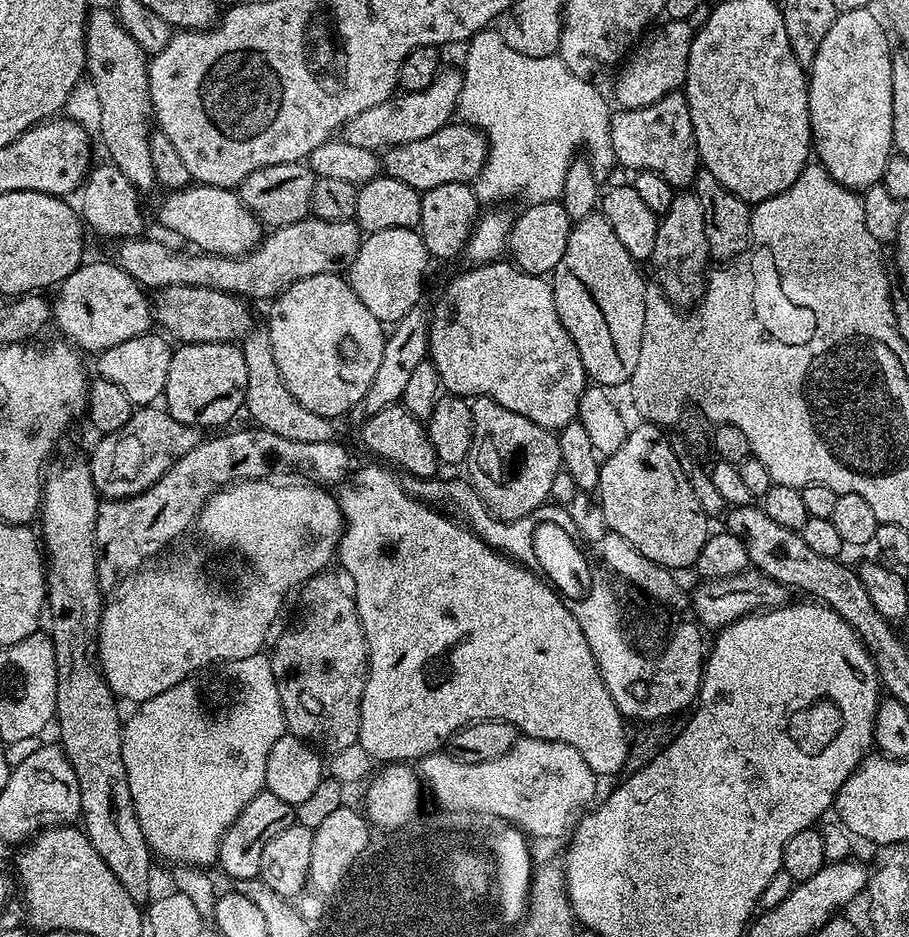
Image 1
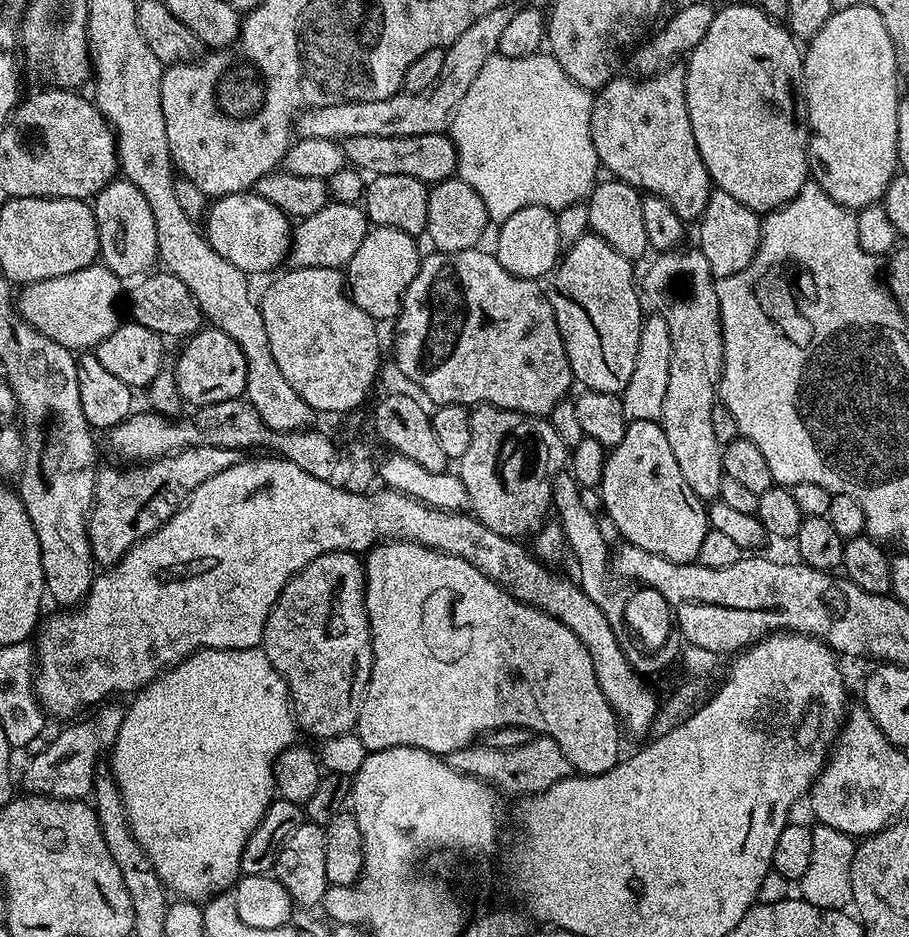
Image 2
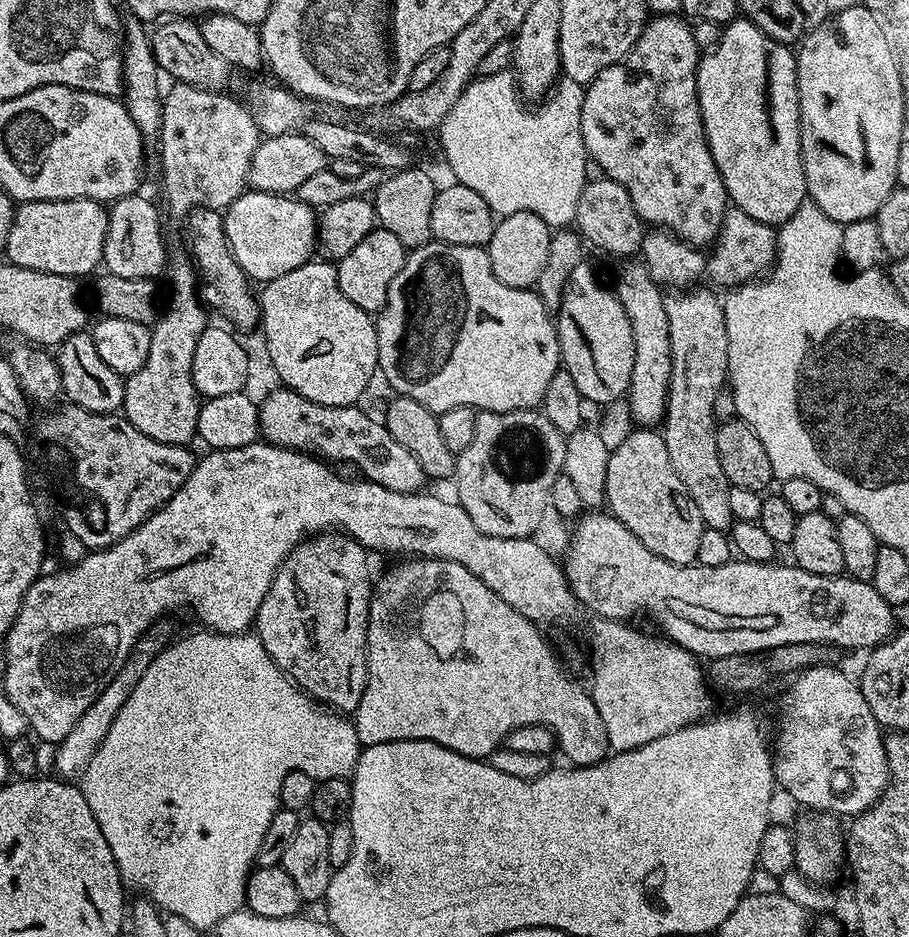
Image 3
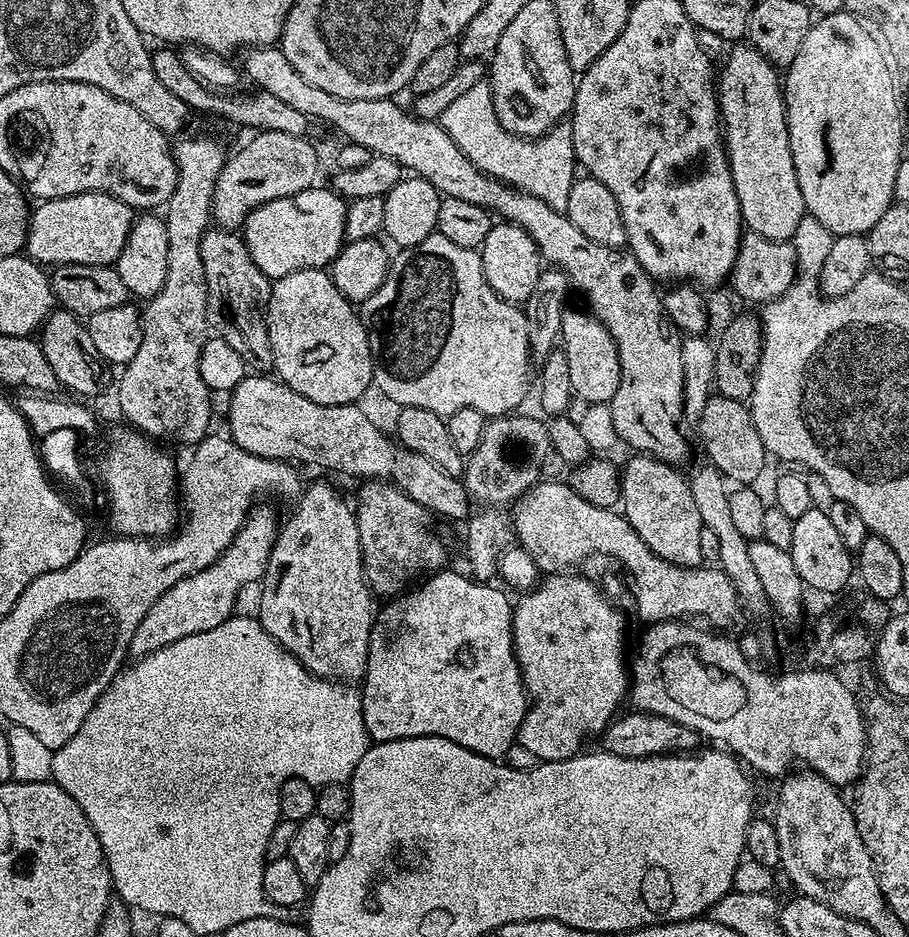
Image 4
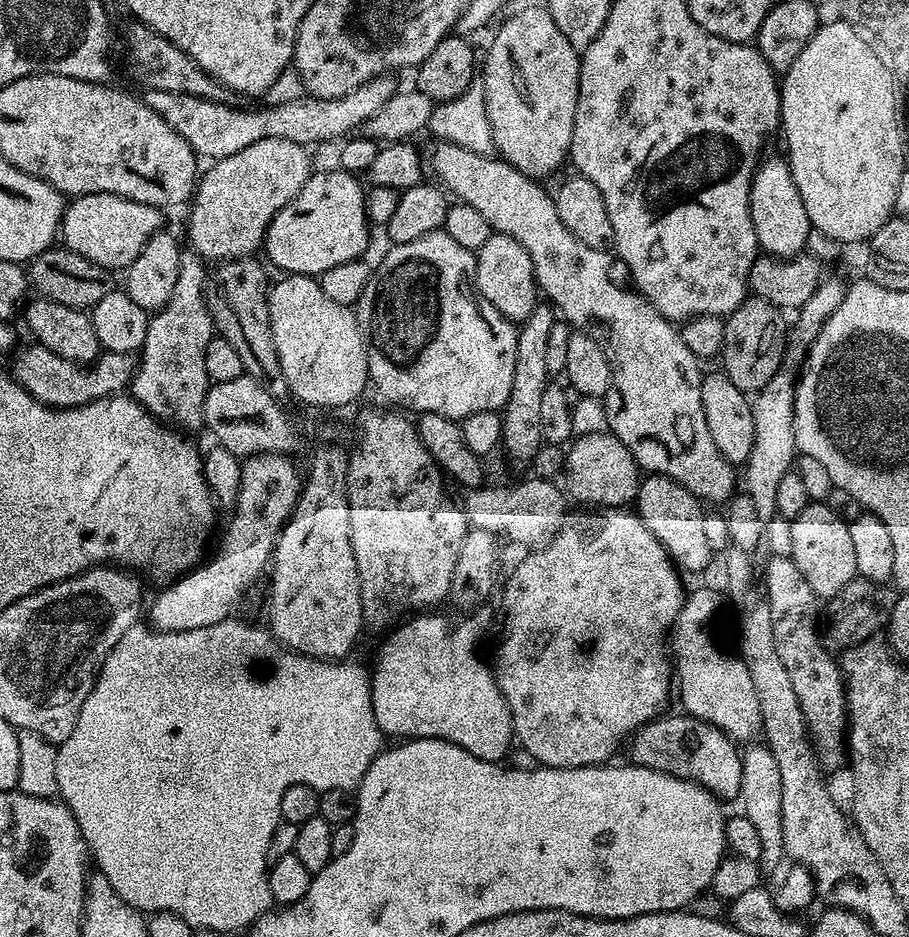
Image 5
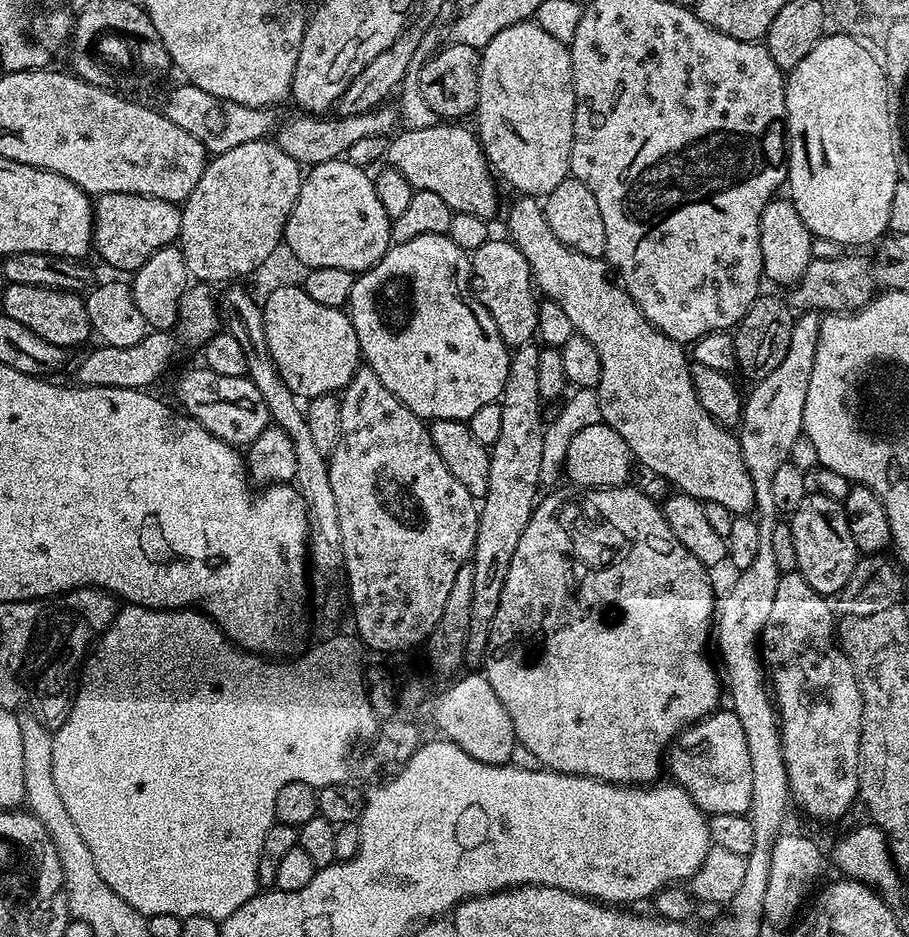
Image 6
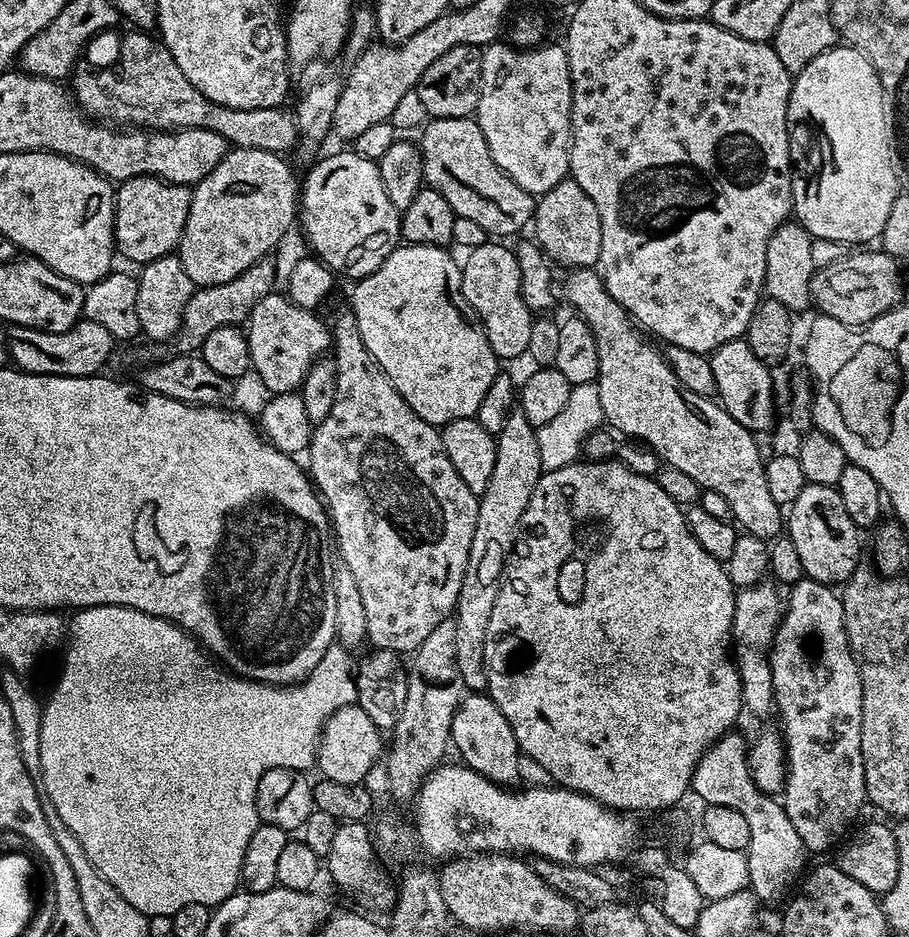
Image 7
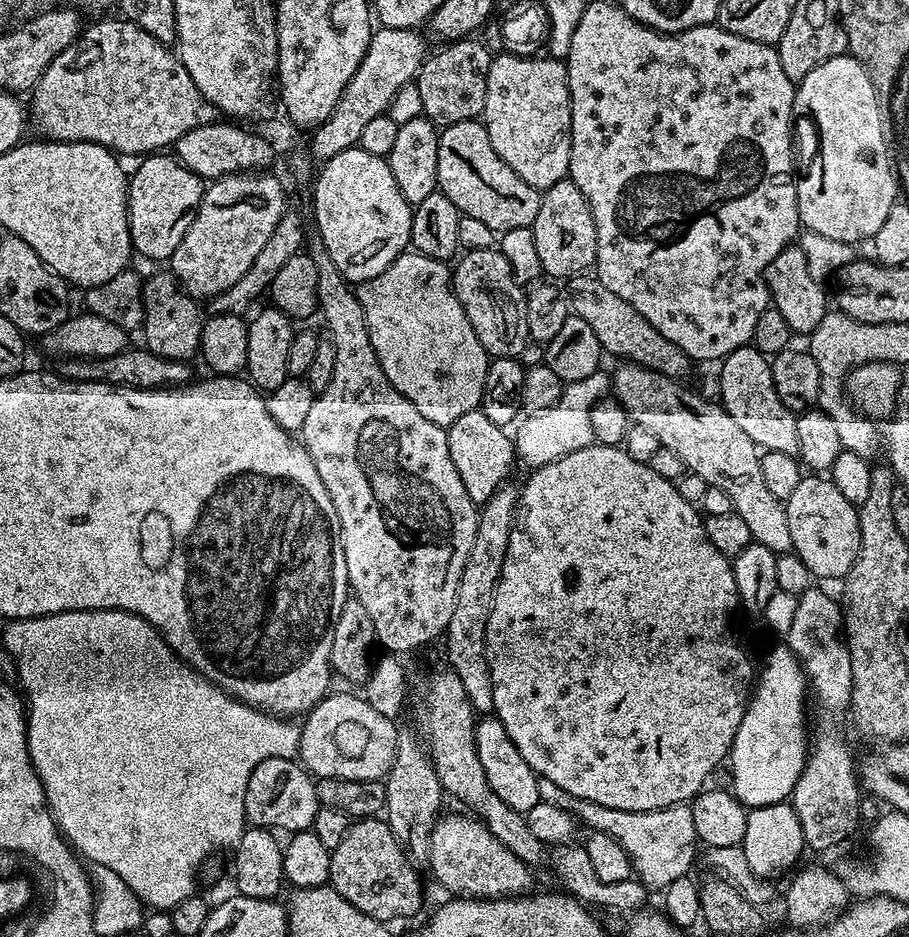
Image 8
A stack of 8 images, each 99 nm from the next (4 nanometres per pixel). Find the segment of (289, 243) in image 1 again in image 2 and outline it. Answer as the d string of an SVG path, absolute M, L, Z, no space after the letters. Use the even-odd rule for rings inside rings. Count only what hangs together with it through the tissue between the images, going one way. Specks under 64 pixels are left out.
M330 202L318 214L303 217L292 233L290 264L293 268L339 268L343 269L354 258L362 238L366 238L370 221L359 203L337 204Z

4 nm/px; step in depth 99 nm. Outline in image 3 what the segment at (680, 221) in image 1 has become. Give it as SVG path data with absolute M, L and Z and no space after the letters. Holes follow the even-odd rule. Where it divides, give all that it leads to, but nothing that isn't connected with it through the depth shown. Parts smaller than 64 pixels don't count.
M692 286L687 290L672 290L665 295L666 322L670 326L670 354L672 355L672 373L668 383L668 395L664 405L662 435L666 442L666 454L670 454L670 466L682 478L682 486L694 498L698 514L702 514L705 528L728 532L734 521L730 514L730 490L732 485L722 470L722 458L718 454L716 430L718 422L714 418L714 398L726 387L728 380L728 339L721 297L707 292L701 286Z

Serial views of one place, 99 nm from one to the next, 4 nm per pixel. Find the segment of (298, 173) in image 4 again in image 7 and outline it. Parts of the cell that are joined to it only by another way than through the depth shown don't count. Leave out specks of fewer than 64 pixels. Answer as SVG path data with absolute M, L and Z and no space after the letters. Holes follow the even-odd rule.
M233 147L222 162L192 188L190 214L186 214L178 255L193 285L209 288L238 278L242 270L265 259L271 253L268 251L291 230L292 224L294 228L298 220L298 176L296 180L291 166L284 160L287 159L279 152Z

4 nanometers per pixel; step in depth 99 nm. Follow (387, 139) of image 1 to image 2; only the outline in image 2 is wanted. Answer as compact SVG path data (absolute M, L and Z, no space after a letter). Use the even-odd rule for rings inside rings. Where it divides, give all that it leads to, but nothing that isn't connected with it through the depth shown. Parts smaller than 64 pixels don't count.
M511 7L490 10L490 14L482 14L482 18L478 18L478 22L470 26L470 30L462 30L462 34L458 34L458 38L454 38L454 42L448 45L442 74L433 88L427 88L421 92L401 90L396 95L381 100L338 102L330 106L306 108L295 117L295 135L300 138L326 138L343 142L346 138L366 134L413 136L444 132L451 125L456 107L462 102L462 98L466 98L466 90L470 90L482 66L486 66L491 56L499 53L502 30L506 30L512 14Z

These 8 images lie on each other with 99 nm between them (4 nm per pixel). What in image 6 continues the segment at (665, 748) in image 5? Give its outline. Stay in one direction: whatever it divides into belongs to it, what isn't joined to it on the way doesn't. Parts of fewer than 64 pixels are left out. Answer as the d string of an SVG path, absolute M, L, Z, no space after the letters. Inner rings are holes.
M731 709L717 710L679 733L666 753L671 779L686 790L705 815L746 814L753 798L750 750L742 722Z

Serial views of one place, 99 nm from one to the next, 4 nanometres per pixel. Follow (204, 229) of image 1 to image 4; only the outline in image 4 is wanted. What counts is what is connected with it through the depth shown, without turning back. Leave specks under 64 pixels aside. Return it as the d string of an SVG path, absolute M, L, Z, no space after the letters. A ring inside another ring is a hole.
M320 187L303 188L297 196L274 198L274 202L258 206L245 218L242 225L244 244L250 250L250 258L254 258L254 266L258 266L258 270L262 270L262 274L266 274L269 281L282 278L286 274L294 274L298 270L327 269L344 247L348 204L344 197L332 191L331 187Z

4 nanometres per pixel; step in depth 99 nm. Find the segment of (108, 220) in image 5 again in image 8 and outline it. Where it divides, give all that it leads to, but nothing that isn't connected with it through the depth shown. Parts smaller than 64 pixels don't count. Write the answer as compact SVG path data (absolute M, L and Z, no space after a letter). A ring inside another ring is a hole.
M148 154L139 161L136 173L131 173L128 181L128 225L132 235L132 246L137 257L145 256L148 260L171 261L178 242L186 238L190 222L204 197L206 181L203 176L194 174L172 154Z

